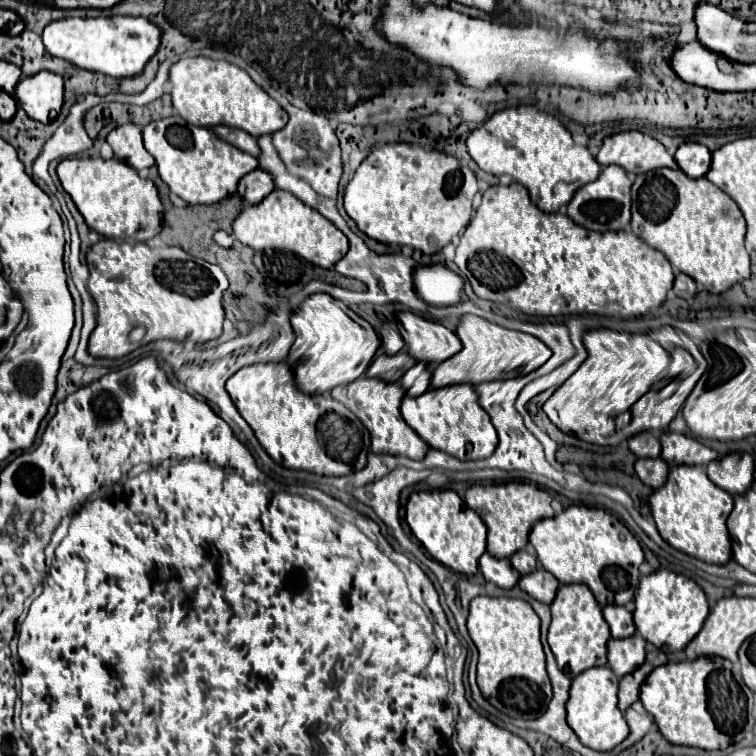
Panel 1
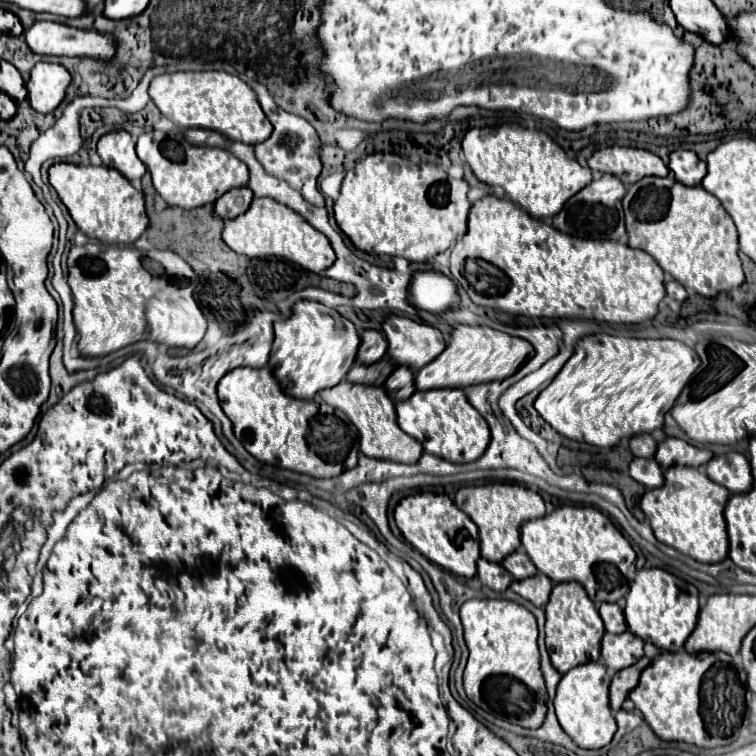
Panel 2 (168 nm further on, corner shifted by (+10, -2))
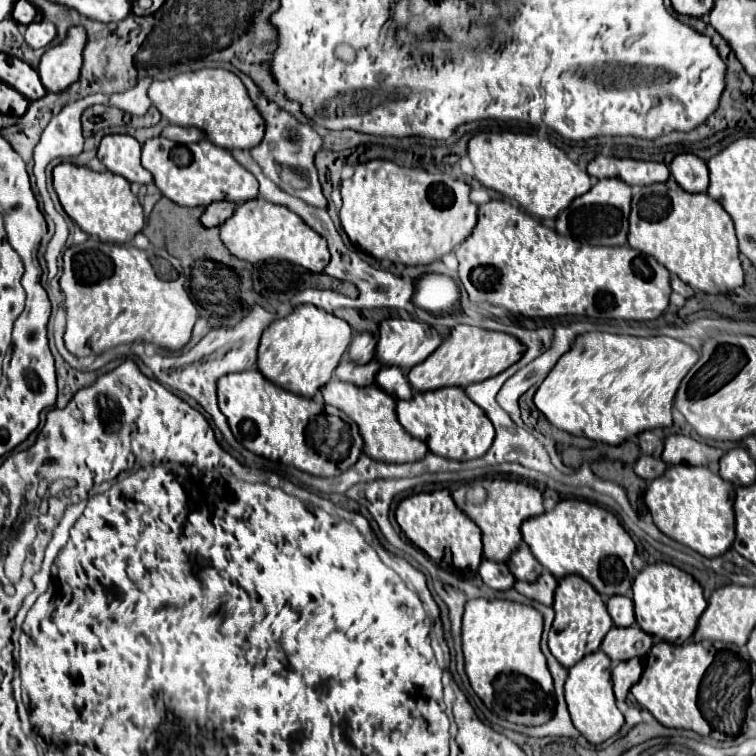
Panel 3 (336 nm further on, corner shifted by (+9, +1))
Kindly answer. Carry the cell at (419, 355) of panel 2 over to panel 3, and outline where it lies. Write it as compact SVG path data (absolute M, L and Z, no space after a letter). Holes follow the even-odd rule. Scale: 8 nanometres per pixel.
M389 318L379 326L375 360L379 360L381 366L413 368L421 364L439 344L441 338L433 326L419 320Z

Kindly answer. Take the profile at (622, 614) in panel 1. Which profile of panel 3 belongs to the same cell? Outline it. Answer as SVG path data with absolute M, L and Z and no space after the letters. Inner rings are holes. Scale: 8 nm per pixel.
M611 596L607 600L607 608L615 626L631 626L635 622L633 600L629 596Z

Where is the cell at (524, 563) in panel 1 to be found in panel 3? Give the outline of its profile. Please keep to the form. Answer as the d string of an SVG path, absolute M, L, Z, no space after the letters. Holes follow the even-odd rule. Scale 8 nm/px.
M525 542L511 554L507 566L511 568L513 576L517 580L523 580L523 582L535 582L539 578L541 570L543 570L541 564L535 560L535 556L531 554L531 550L529 550L529 546Z

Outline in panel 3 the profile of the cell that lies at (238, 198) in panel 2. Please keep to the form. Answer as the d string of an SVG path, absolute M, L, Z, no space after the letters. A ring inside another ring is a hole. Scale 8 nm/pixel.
M213 202L201 216L201 224L207 228L221 226L233 214L233 206L235 206L233 202Z

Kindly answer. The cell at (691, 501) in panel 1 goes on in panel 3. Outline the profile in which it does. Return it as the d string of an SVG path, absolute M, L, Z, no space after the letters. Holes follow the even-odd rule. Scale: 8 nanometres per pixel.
M669 466L663 476L649 484L645 492L645 504L655 526L663 534L693 548L705 558L715 558L733 546L735 486L725 482L707 466Z

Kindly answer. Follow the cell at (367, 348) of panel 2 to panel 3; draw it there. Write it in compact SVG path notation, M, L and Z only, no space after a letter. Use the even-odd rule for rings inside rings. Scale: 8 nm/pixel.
M367 332L365 334L357 334L351 340L347 354L355 364L367 364L375 356L375 346L377 346L377 340L371 334L367 334Z

